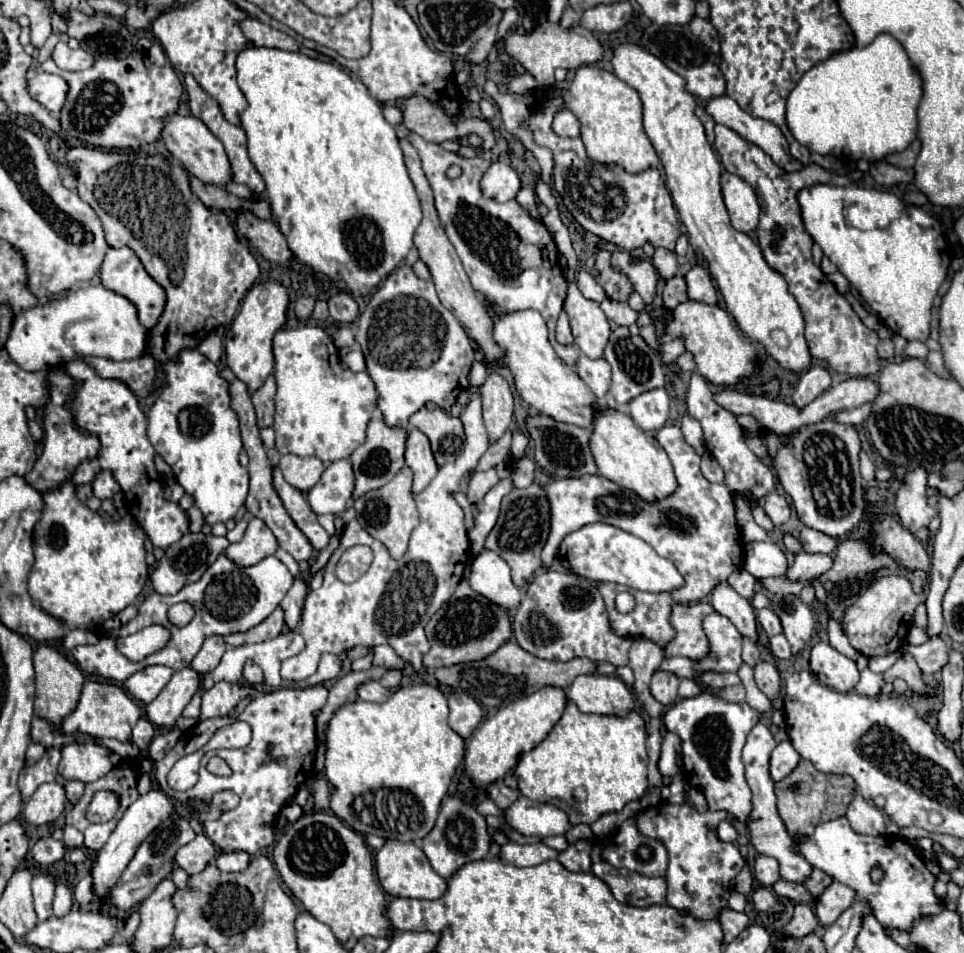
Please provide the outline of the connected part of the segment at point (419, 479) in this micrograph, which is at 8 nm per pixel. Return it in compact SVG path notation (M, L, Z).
M412 428L408 432L408 440L406 440L406 464L412 468L414 472L414 484L412 490L414 494L418 494L420 490L424 490L428 486L428 482L436 476L438 466L428 442L428 436L416 428Z

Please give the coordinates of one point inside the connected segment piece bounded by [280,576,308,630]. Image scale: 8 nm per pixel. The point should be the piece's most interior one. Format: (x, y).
(292, 603)

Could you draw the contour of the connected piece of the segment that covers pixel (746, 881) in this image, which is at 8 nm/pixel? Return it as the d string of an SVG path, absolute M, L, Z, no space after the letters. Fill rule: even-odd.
M744 866L742 868L742 872L734 878L734 890L738 890L738 892L742 892L742 894L750 894L752 892L752 882L754 882L754 878L752 878L752 874L750 874L750 868L748 866Z

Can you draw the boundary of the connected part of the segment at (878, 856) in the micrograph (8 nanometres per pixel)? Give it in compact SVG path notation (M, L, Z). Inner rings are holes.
M846 816L816 826L814 834L802 842L796 842L796 850L814 866L830 874L834 880L850 886L856 898L864 898L876 920L884 928L912 930L912 922L928 916L940 914L944 902L934 894L936 876L926 868L920 852L898 836L868 836L856 834ZM878 864L884 870L884 880L874 884L870 880L870 868Z

